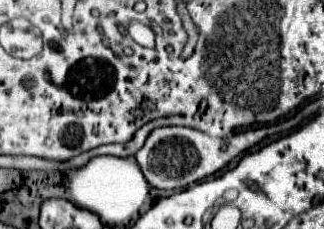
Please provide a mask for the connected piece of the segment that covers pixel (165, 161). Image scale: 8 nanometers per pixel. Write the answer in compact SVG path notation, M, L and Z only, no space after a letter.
M287 118L287 120L279 120L277 124L271 124L271 126L233 132L227 138L213 138L213 136L207 136L205 132L187 128L187 126L163 126L163 128L155 128L149 134L147 142L135 154L135 158L151 186L161 188L161 190L183 190L195 182L201 182L209 176L213 176L215 172L225 168L235 156L249 150L263 138L277 134L277 132L291 130L291 128L295 128L295 124L291 122L291 118Z

